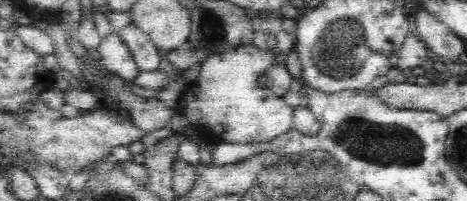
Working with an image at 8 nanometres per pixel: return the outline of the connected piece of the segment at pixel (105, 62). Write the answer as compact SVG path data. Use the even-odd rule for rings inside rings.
M116 33L102 39L97 51L100 54L100 65L104 66L108 72L128 82L132 82L139 75L140 72L130 50Z

